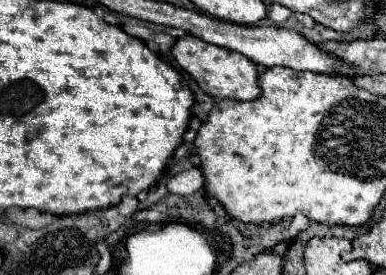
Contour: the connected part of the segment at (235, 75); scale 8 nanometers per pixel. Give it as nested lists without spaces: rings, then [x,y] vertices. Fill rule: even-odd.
[[[185,34],[183,38],[179,38],[175,46],[171,48],[171,52],[173,52],[173,58],[179,62],[179,66],[191,74],[191,78],[199,84],[199,88],[205,94],[213,98],[231,98],[231,100],[241,100],[241,102],[247,102],[259,96],[257,66],[251,64],[245,56],[237,52],[227,52],[225,48],[219,48],[213,44],[205,44],[203,40],[191,34]]]

